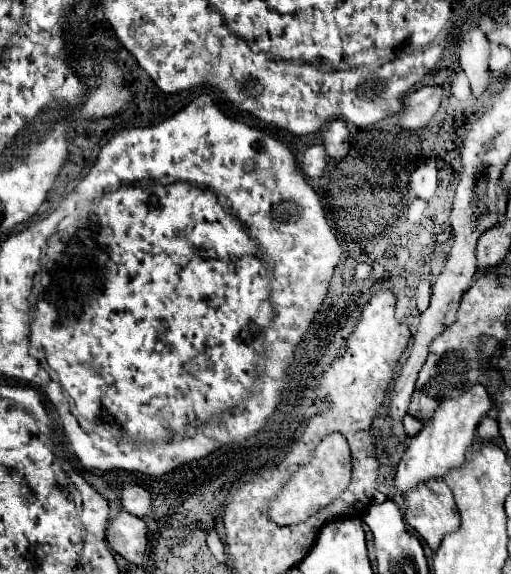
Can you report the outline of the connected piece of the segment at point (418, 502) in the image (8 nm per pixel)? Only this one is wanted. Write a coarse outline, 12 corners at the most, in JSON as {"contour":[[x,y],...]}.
{"contour":[[443,479],[409,491],[407,523],[437,551],[459,527]]}

